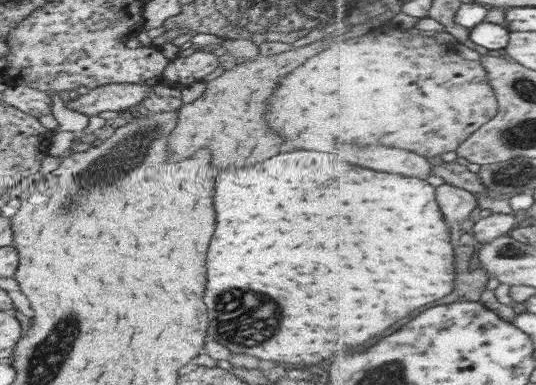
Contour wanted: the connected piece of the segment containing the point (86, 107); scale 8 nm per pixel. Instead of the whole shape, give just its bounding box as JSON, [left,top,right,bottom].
[65,83,152,117]

